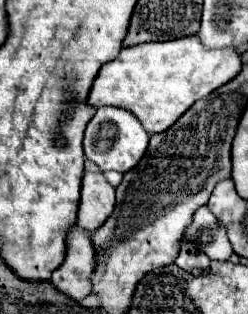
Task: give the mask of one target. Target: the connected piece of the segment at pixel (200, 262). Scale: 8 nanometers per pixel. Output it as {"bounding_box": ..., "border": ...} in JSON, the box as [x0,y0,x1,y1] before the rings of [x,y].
{"bounding_box":[175,240,211,276],"border":[[[183,240],[181,252],[179,252],[175,264],[179,268],[183,268],[185,272],[191,272],[191,274],[197,274],[199,276],[203,272],[209,272],[211,260],[207,256],[203,256],[203,252],[199,252],[195,246],[191,246],[189,240]]]}

